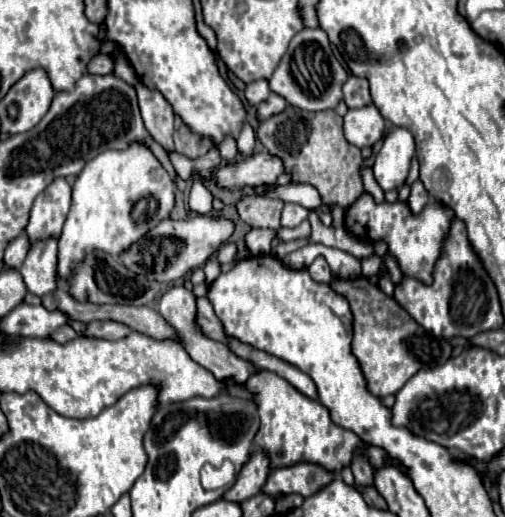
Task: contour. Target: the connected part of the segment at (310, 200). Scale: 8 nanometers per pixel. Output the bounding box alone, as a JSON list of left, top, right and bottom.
[257,183,323,211]

